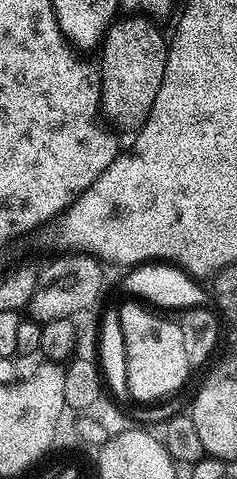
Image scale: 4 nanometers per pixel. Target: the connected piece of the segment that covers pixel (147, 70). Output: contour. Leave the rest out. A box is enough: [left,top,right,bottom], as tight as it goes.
[100,17,168,133]

